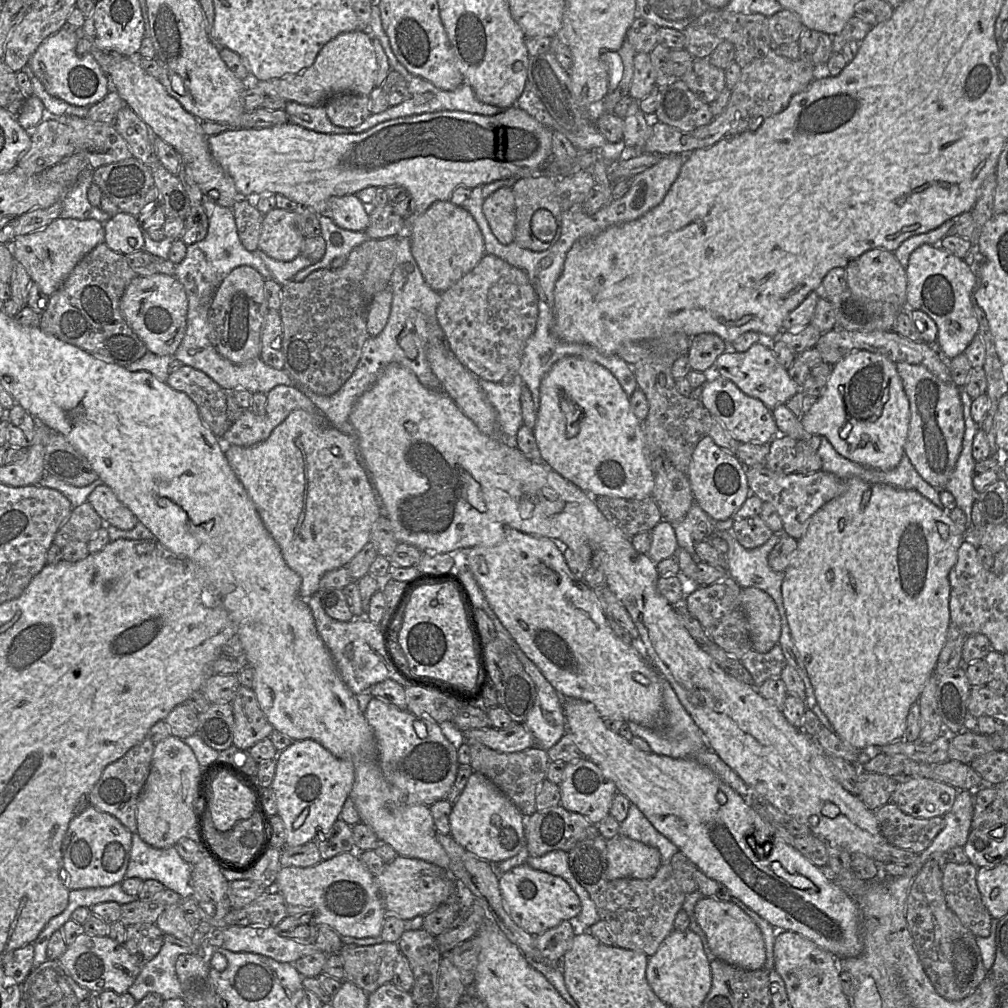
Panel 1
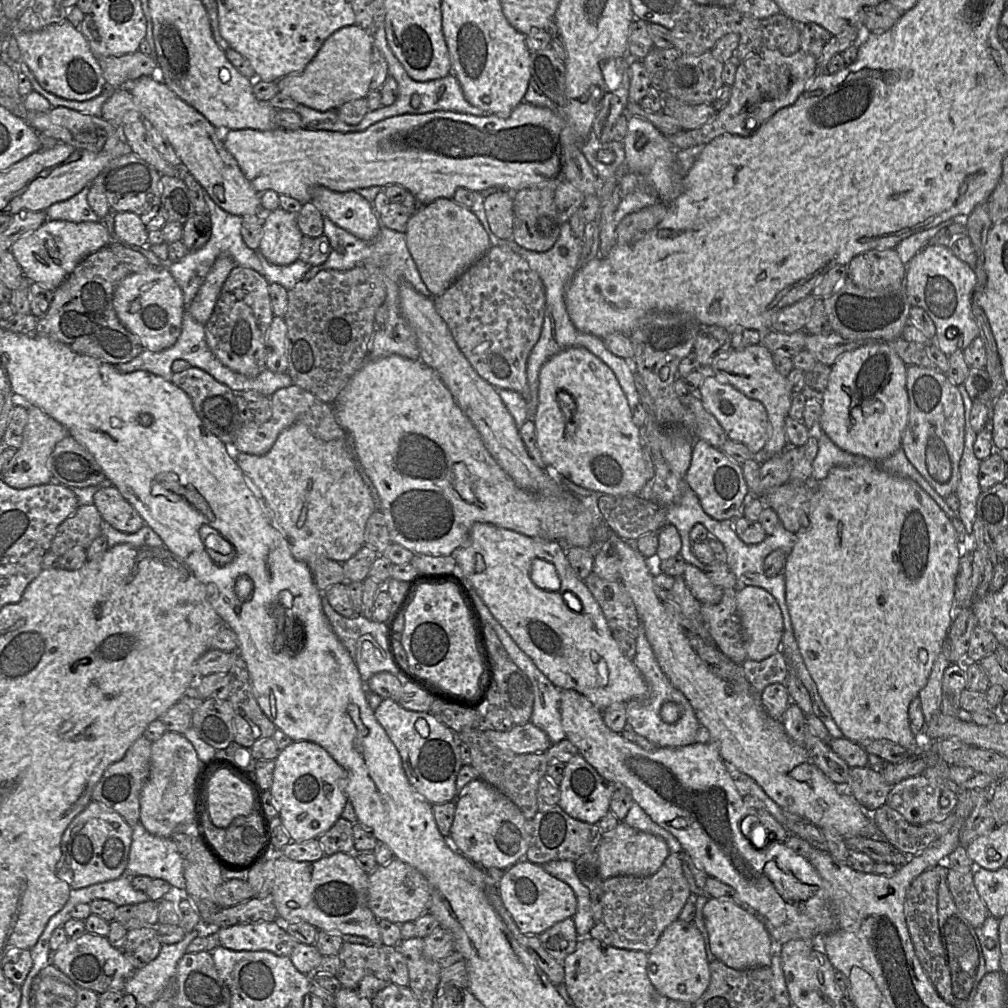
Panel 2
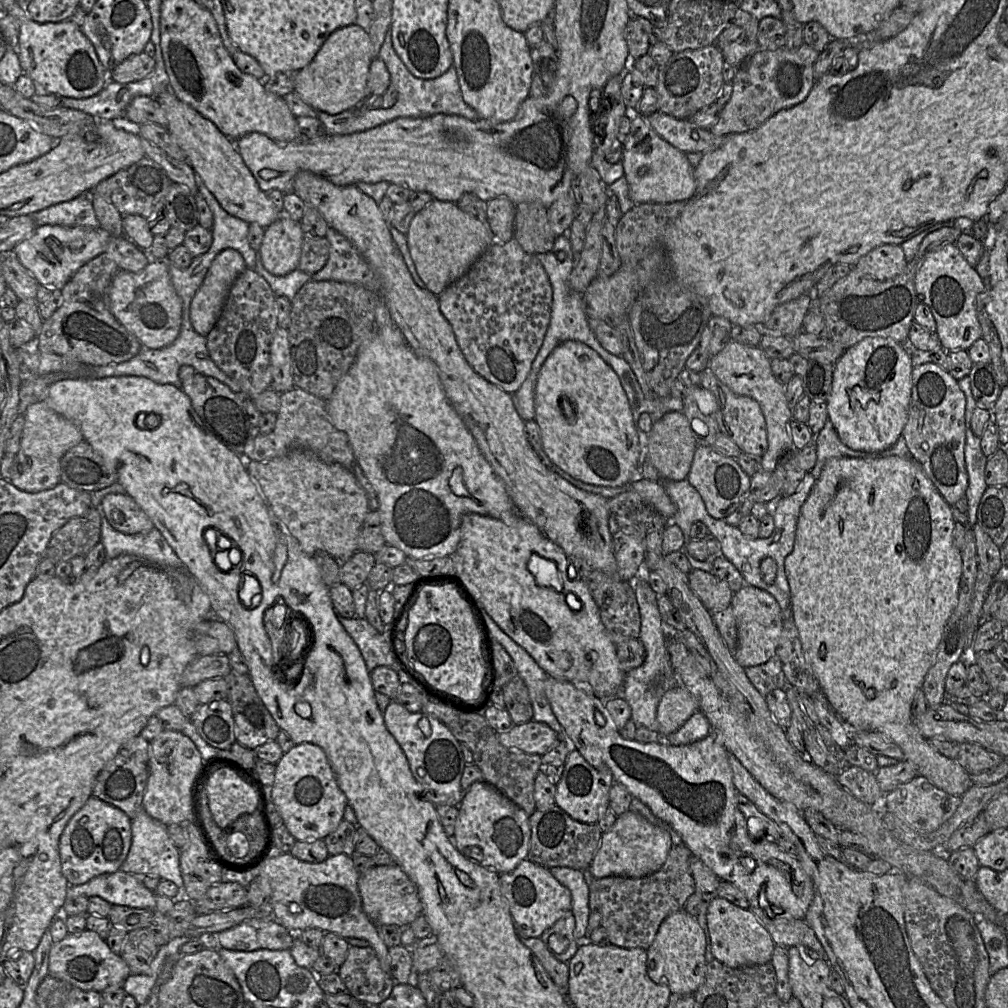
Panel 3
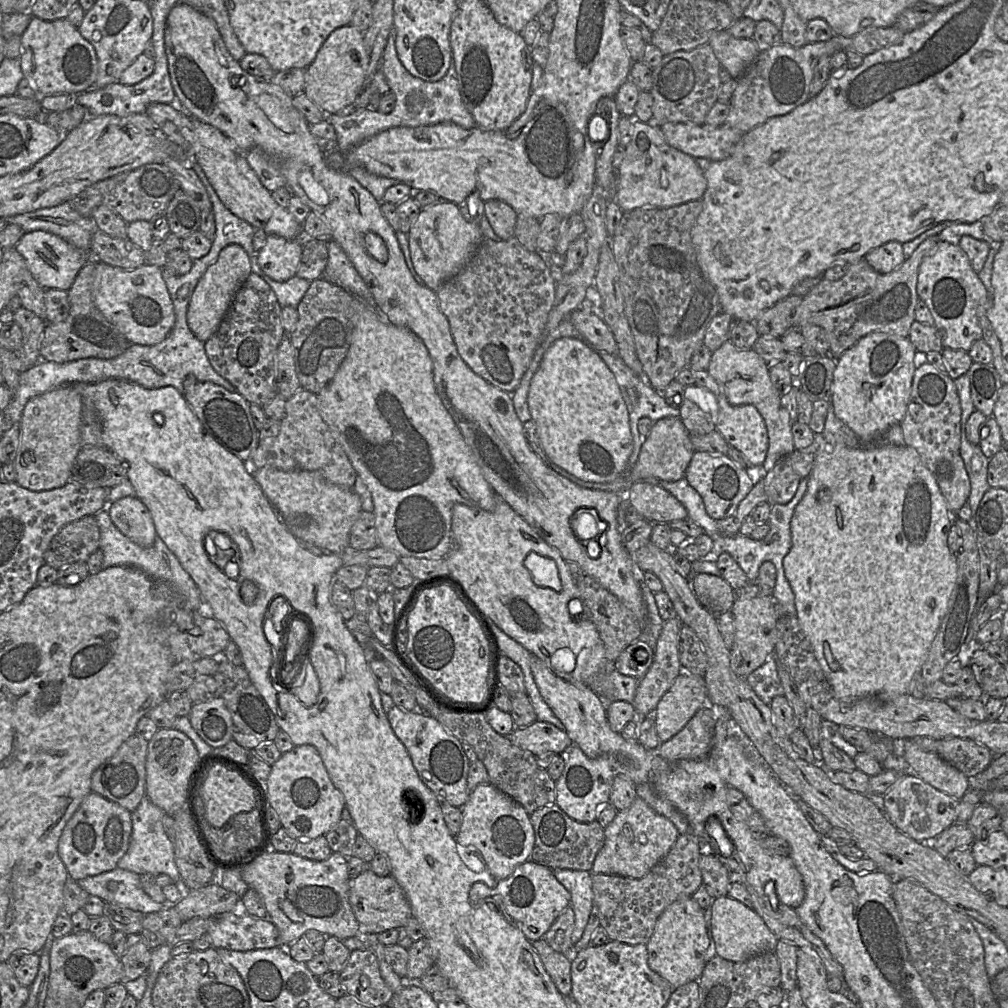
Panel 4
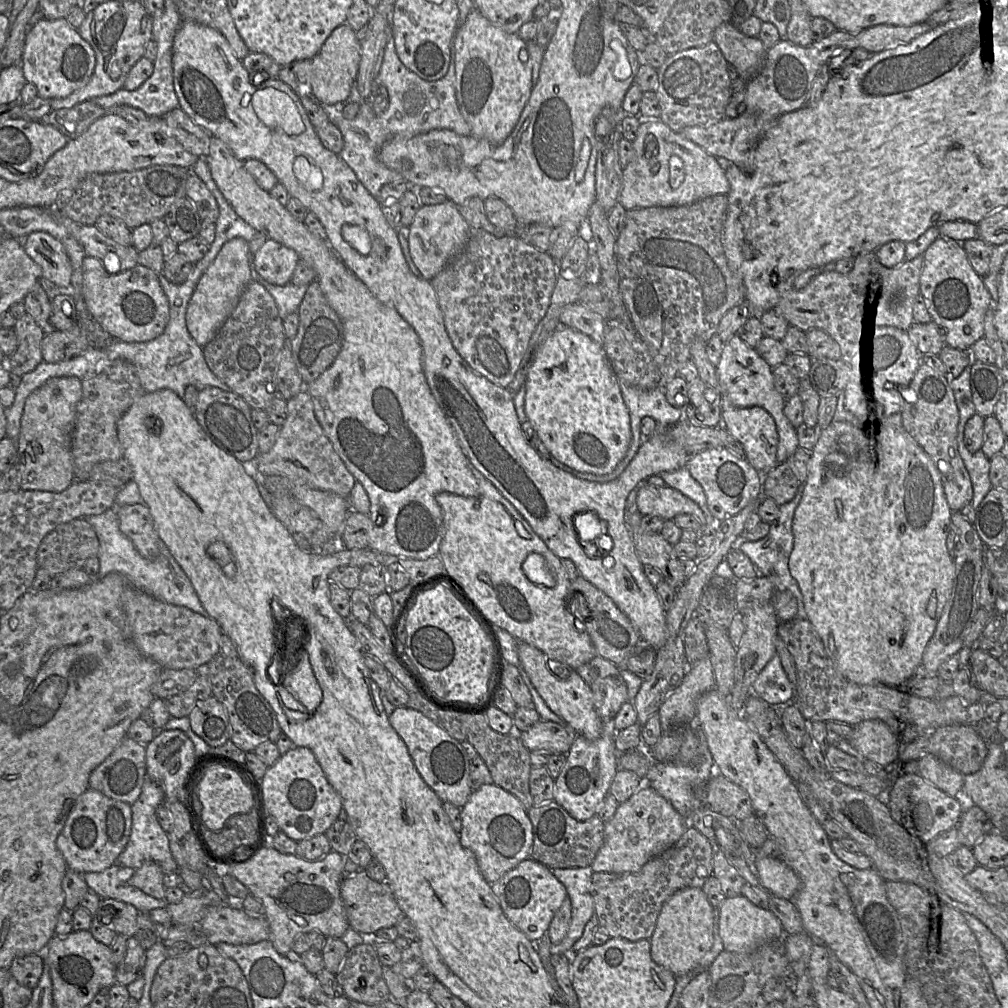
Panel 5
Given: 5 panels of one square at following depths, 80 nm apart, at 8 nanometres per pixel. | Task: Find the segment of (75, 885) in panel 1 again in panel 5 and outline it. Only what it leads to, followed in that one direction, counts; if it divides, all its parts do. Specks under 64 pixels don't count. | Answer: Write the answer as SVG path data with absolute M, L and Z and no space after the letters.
M88 788L75 801L65 826L57 838L68 869L80 874L102 872L114 865L126 848L132 828L131 805Z

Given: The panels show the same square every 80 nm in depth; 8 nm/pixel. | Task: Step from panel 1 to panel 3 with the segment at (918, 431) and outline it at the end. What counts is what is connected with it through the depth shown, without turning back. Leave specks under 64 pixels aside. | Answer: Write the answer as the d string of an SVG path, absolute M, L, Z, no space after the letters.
M934 363L915 365L911 378L908 419L901 435L911 457L921 465L946 503L953 506L965 497L968 486L964 458L965 396L949 372Z

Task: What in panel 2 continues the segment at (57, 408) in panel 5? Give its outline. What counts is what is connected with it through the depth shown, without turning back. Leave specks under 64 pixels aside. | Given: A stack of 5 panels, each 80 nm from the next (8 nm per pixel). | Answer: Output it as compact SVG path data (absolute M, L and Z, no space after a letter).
M28 406L28 422L23 431L22 445L17 449L15 457L9 462L8 466L3 469L2 480L16 489L26 489L53 482L53 476L48 469L48 459L55 445L67 436L70 436L69 432L62 424L48 416L40 408Z

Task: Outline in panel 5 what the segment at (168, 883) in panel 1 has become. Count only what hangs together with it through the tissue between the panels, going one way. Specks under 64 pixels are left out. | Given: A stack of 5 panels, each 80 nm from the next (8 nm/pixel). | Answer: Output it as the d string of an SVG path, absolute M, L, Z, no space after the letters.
M146 776L139 798L131 805L132 828L129 841L126 848L115 860L115 865L138 869L145 862L154 861L161 866L164 874L177 873L178 866L170 851L168 835L156 817L156 810L161 804L164 804L164 800L165 795L162 788Z

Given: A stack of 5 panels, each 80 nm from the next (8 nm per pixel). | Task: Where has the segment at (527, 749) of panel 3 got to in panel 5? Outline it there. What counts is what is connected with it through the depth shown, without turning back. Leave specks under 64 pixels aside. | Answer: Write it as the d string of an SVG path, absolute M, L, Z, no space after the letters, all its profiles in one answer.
M540 720L529 730L522 732L519 738L530 752L546 750L552 755L567 755L577 735L577 732L566 723L557 724Z

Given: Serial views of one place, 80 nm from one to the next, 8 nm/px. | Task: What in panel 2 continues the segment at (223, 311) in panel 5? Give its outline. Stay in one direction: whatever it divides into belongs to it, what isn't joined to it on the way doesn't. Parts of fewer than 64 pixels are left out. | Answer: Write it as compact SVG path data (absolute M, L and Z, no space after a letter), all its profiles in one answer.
M222 253L216 258L190 307L191 315L197 322L204 325L208 322L221 288L235 267L234 259L227 253Z

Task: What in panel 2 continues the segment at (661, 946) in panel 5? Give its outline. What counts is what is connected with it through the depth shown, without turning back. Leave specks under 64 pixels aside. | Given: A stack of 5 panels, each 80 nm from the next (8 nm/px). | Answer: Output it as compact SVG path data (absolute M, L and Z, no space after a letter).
M680 919L671 923L648 954L647 975L655 989L669 1000L694 1003L710 983L709 962L704 939L694 922Z

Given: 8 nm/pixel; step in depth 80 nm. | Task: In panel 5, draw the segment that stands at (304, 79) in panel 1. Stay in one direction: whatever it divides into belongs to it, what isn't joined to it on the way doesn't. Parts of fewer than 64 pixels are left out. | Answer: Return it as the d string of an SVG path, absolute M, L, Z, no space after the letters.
M346 23L339 25L326 38L317 55L312 59L310 95L313 99L321 105L346 102L352 85L356 83L361 59L361 45L356 31Z

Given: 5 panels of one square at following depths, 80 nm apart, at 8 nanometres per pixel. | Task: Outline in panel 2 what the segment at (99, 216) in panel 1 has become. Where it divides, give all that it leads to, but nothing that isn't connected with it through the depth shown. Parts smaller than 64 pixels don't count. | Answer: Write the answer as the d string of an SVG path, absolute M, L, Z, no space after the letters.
M92 184L85 186L71 198L52 204L45 212L47 220L64 220L69 222L101 222L87 201Z

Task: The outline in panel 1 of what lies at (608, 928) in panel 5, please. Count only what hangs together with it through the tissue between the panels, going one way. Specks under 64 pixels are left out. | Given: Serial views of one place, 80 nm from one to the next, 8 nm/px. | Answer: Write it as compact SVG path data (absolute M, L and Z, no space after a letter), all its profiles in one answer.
M671 864L661 865L650 879L620 878L609 881L606 890L606 905L601 919L613 933L615 946L654 955L663 940L674 929L674 920L685 900Z

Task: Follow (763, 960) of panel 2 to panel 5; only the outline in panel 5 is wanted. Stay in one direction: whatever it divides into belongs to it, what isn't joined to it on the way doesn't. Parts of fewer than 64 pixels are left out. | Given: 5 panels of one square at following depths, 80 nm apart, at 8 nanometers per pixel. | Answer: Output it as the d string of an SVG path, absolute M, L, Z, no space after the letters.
M742 895L726 897L718 910L718 932L725 951L747 954L765 943L782 939L785 936L779 919L769 909L754 905Z

